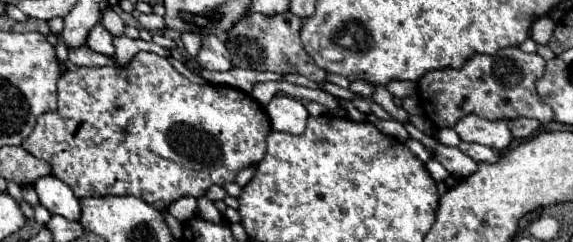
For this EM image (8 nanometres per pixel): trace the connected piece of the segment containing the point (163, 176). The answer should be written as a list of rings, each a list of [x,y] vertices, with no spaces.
[[[140,51],[132,57],[128,65],[108,65],[108,67],[76,67],[72,71],[62,73],[58,79],[58,109],[50,113],[42,113],[36,119],[34,131],[24,139],[22,147],[32,153],[36,159],[48,161],[52,167],[52,175],[66,181],[66,185],[76,193],[76,197],[104,197],[104,195],[134,195],[144,201],[148,201],[154,209],[166,211],[176,199],[190,195],[190,197],[202,197],[210,185],[226,185],[232,183],[240,169],[256,165],[264,153],[266,153],[266,137],[270,133],[270,119],[266,115],[266,109],[256,103],[248,93],[226,87],[226,85],[194,85],[184,75],[180,75],[172,63],[166,57]]]

